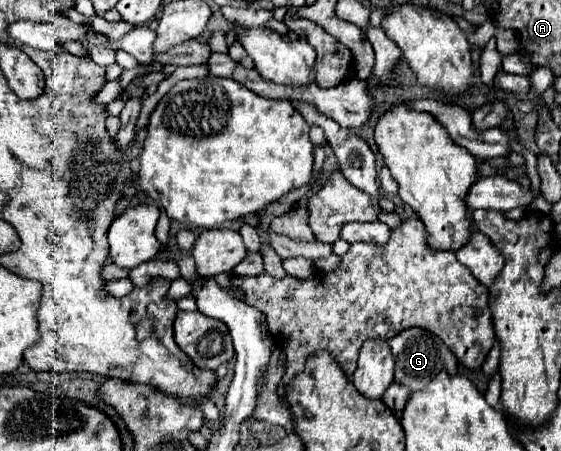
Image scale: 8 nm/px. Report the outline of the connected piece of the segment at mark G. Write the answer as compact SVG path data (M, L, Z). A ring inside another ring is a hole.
M407 328L399 332L397 336L387 340L391 354L395 358L395 382L401 386L407 386L411 392L425 390L429 382L441 372L447 370L447 374L455 376L457 374L457 358L455 354L431 332L423 328Z

